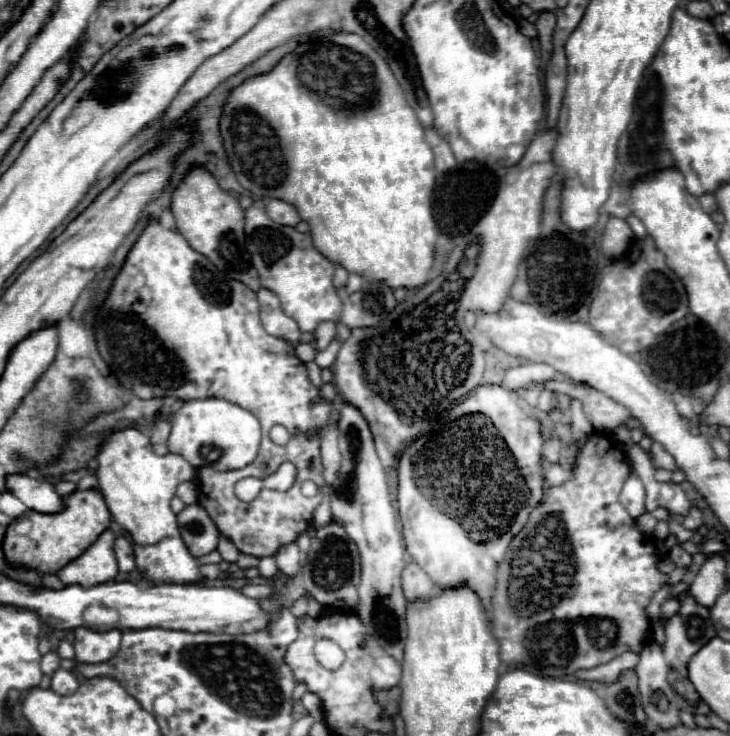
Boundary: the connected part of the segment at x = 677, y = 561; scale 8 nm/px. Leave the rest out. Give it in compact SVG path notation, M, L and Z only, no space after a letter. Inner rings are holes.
M675 544L675 546L671 548L669 556L671 556L671 560L673 560L673 564L675 564L677 568L689 568L689 566L693 564L691 554L687 554L679 544Z

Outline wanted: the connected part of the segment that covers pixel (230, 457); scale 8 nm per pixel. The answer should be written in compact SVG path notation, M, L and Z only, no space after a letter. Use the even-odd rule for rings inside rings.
M221 398L189 400L171 414L169 452L183 456L193 468L209 466L213 470L239 470L251 464L261 442L261 424L257 416L237 404Z

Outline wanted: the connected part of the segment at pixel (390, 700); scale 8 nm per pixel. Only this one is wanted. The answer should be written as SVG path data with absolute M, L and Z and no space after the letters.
M399 688L395 690L387 690L387 692L375 692L375 696L379 698L379 702L385 706L385 712L389 716L393 716L397 712L399 706Z

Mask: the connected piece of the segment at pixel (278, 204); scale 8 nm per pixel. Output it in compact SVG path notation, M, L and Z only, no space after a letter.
M273 198L267 202L267 216L273 222L279 222L283 226L297 226L301 220L295 206L291 206L283 200L273 200Z

